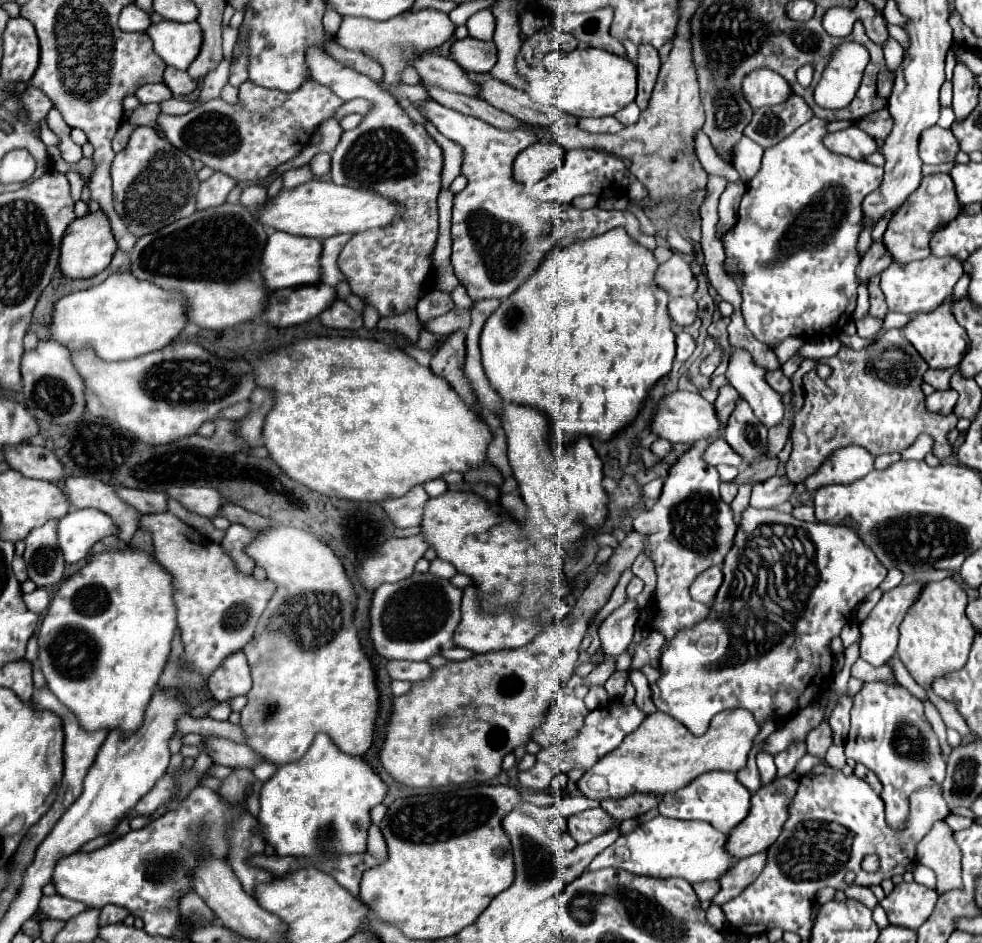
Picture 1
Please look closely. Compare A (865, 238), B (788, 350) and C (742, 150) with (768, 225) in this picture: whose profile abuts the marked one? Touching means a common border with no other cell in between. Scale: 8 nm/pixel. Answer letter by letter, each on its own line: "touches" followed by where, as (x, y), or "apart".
A: touches (857, 242)
B: touches (787, 337)
C: touches (759, 167)

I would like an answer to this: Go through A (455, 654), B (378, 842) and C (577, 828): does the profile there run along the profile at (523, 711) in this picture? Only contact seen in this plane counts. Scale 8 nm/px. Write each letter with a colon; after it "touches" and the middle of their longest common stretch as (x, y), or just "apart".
A: touches (463, 659)
B: apart
C: apart

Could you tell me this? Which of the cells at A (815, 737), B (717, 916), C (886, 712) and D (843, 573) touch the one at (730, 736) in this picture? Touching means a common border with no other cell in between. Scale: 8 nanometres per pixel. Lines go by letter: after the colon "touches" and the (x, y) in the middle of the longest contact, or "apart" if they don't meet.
A: apart
B: apart
C: apart
D: touches (711, 719)

